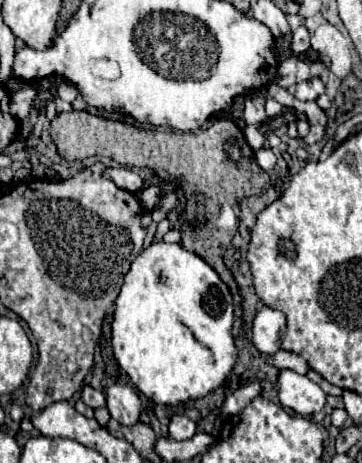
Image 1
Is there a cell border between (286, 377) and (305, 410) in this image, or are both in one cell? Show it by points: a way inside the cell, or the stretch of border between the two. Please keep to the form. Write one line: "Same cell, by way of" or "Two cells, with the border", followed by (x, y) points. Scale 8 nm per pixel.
Same cell, by way of (295, 405)

